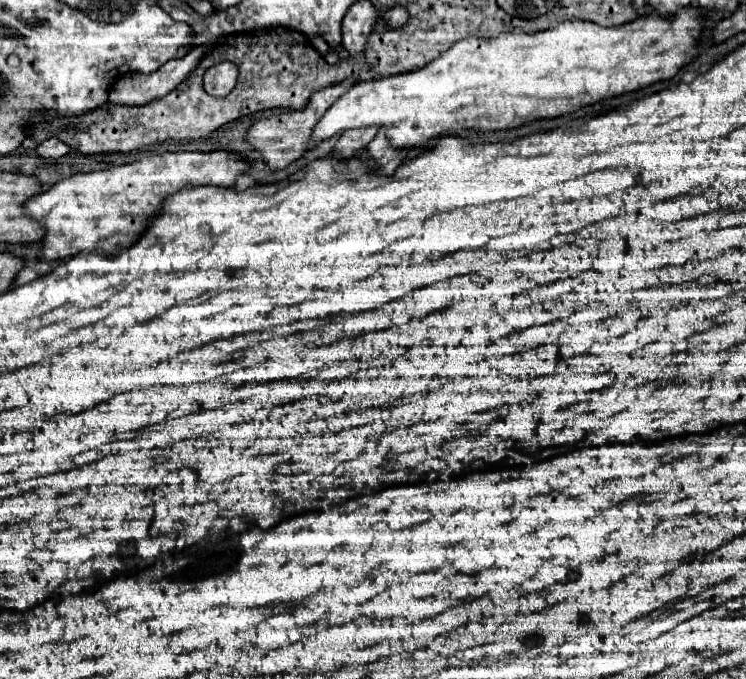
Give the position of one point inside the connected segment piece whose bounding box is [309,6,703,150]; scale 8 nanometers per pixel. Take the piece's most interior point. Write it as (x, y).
(497, 83)

